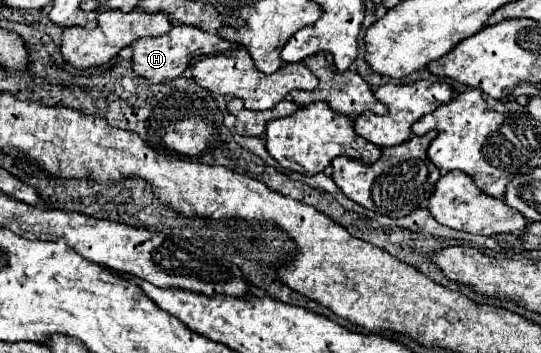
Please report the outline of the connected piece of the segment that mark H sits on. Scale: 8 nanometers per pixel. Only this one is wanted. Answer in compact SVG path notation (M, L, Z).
M172 26L172 30L168 34L158 36L158 38L142 38L138 42L132 42L130 48L132 48L134 74L152 82L152 84L160 84L160 82L174 80L182 72L186 72L186 68L190 66L190 62L196 56L220 54L224 50L238 48L238 44L222 40L218 34L206 34L204 30L194 30L194 26Z

